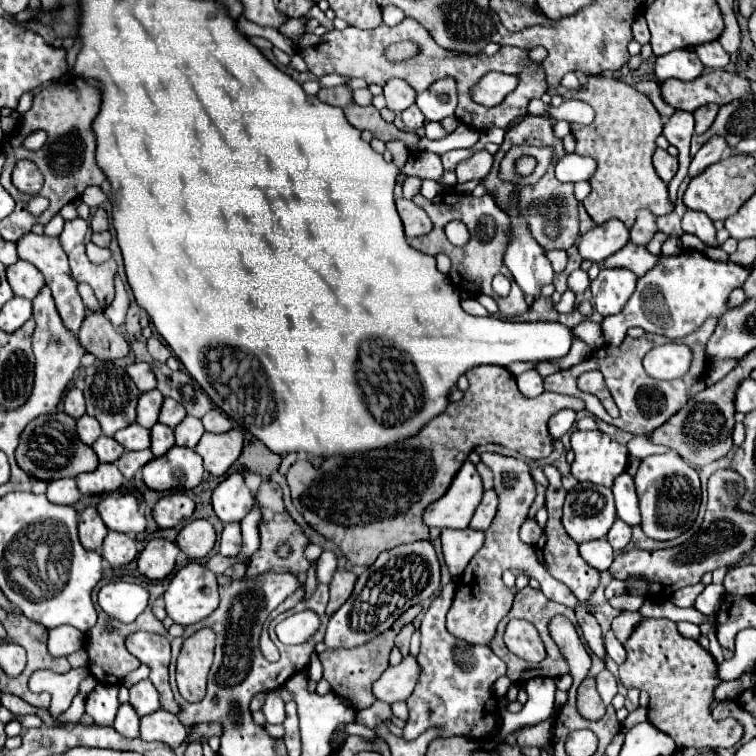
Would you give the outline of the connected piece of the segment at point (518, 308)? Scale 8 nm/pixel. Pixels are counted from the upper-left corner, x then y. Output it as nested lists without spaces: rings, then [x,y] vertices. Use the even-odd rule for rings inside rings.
[[[511,284],[509,296],[505,296],[505,298],[497,296],[495,300],[497,300],[499,312],[501,312],[503,316],[519,316],[519,314],[523,314],[523,312],[529,308],[529,306],[525,304],[523,292],[521,292],[521,288],[519,288],[517,284]]]

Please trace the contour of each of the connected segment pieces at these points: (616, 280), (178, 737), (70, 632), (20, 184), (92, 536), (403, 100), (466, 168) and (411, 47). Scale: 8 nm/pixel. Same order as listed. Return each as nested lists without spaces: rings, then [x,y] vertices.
[[[601,268],[599,276],[591,282],[595,310],[601,316],[611,316],[623,310],[625,302],[635,292],[637,276],[625,268]]]
[[[157,710],[141,718],[141,738],[145,742],[165,742],[171,748],[177,748],[187,738],[187,728],[181,720],[165,710]]]
[[[71,626],[55,628],[49,632],[49,652],[59,656],[69,656],[83,646],[83,634]]]
[[[21,160],[13,169],[13,184],[27,194],[37,194],[43,185],[43,176],[29,160]]]
[[[87,506],[81,512],[79,520],[79,538],[85,550],[99,550],[105,536],[107,536],[107,526],[101,522],[101,516],[97,514],[95,506]]]
[[[389,80],[383,88],[385,92],[385,100],[387,100],[387,108],[393,110],[395,114],[401,114],[405,108],[409,108],[411,104],[415,104],[417,92],[405,82],[405,80]]]
[[[487,150],[475,152],[471,158],[457,164],[457,170],[455,170],[457,182],[463,184],[469,180],[483,180],[489,174],[491,164],[493,164],[493,156]]]
[[[401,42],[401,44],[393,44],[389,46],[389,50],[385,50],[385,56],[389,60],[405,60],[405,58],[413,58],[413,54],[419,52],[419,46],[417,44],[411,44],[411,42]]]

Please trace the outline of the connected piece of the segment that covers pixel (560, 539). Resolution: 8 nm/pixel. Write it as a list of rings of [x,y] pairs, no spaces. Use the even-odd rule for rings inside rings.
[[[545,466],[543,468],[545,476],[549,478],[549,488],[547,488],[547,512],[549,512],[549,520],[547,526],[543,530],[543,538],[545,538],[545,546],[541,548],[543,554],[543,566],[547,568],[547,572],[557,578],[559,582],[563,582],[573,592],[576,598],[584,603],[588,601],[598,587],[600,582],[600,572],[595,568],[591,568],[581,556],[579,556],[579,546],[569,538],[569,534],[565,534],[565,528],[561,526],[561,510],[563,510],[563,500],[567,490],[561,484],[561,474],[555,466]]]

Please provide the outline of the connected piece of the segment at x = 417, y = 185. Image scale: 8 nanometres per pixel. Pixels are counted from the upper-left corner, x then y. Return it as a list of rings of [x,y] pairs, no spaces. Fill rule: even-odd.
[[[415,176],[405,178],[405,182],[403,182],[403,196],[405,198],[411,200],[415,194],[419,194],[419,190],[421,190],[421,180],[419,178],[415,178]]]

